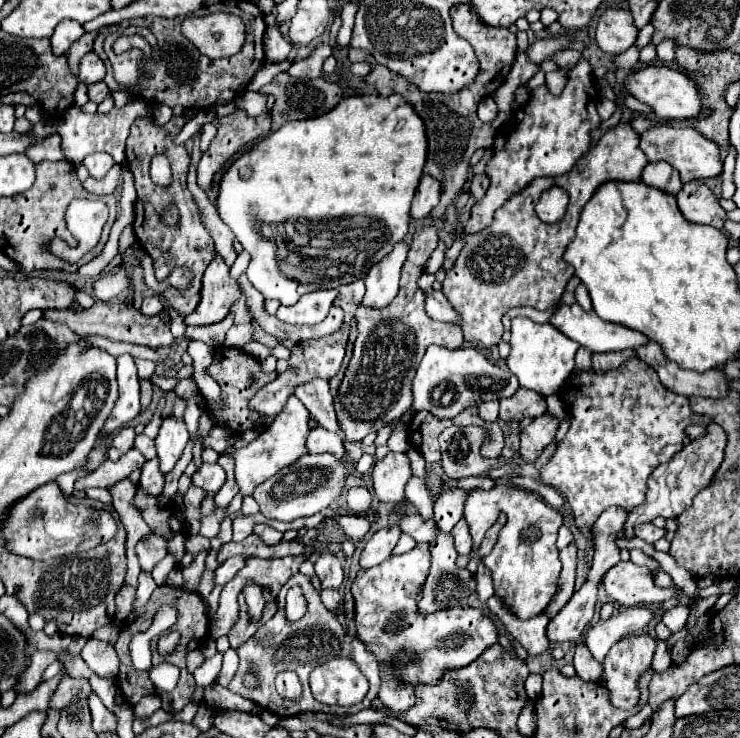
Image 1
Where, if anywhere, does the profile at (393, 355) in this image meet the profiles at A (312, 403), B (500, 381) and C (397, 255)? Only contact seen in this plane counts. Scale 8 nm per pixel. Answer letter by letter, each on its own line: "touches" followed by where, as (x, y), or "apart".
A: touches (335, 416)
B: touches (420, 362)
C: touches (398, 288)

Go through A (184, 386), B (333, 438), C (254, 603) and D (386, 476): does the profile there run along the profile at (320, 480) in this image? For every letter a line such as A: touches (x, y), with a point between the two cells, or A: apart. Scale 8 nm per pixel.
A: apart
B: touches (329, 452)
C: apart
D: apart

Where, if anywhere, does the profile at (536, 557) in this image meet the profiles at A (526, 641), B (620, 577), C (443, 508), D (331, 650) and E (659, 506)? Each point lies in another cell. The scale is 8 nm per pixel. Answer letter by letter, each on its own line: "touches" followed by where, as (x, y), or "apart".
A: touches (515, 613)
B: apart
C: touches (464, 504)
D: apart
E: apart

